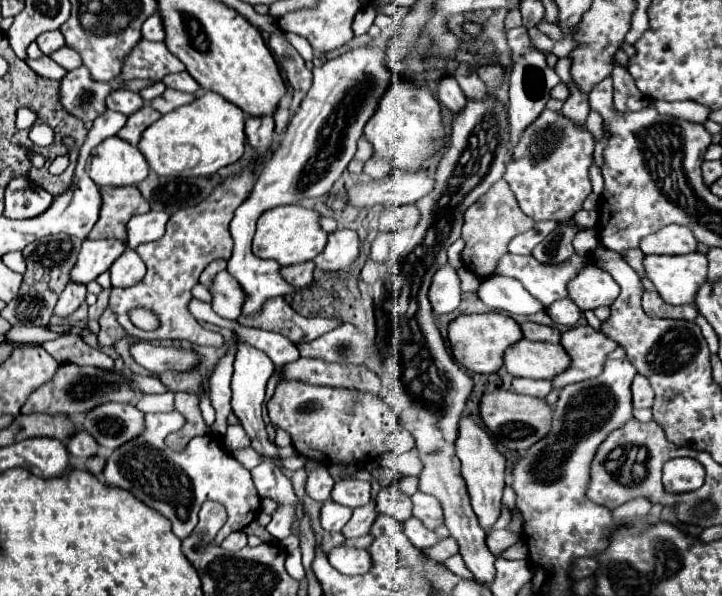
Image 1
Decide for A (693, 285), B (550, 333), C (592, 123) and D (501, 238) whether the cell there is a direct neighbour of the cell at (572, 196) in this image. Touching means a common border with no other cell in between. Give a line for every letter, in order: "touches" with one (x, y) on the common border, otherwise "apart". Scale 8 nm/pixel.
A: apart
B: apart
C: touches (590, 133)
D: touches (517, 201)

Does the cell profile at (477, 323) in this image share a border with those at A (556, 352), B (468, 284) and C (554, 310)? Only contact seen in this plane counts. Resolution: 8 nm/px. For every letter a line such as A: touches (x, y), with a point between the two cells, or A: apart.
A: touches (508, 348)
B: apart
C: apart

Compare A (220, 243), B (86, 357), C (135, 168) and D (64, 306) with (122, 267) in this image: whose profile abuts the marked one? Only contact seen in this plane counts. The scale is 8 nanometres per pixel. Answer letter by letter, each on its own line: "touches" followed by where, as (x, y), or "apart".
A: touches (142, 278)
B: apart
C: apart
D: apart

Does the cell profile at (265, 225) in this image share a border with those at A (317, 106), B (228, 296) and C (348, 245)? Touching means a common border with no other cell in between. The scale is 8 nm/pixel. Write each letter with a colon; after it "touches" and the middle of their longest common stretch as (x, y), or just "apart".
A: touches (256, 228)
B: apart
C: touches (324, 248)

